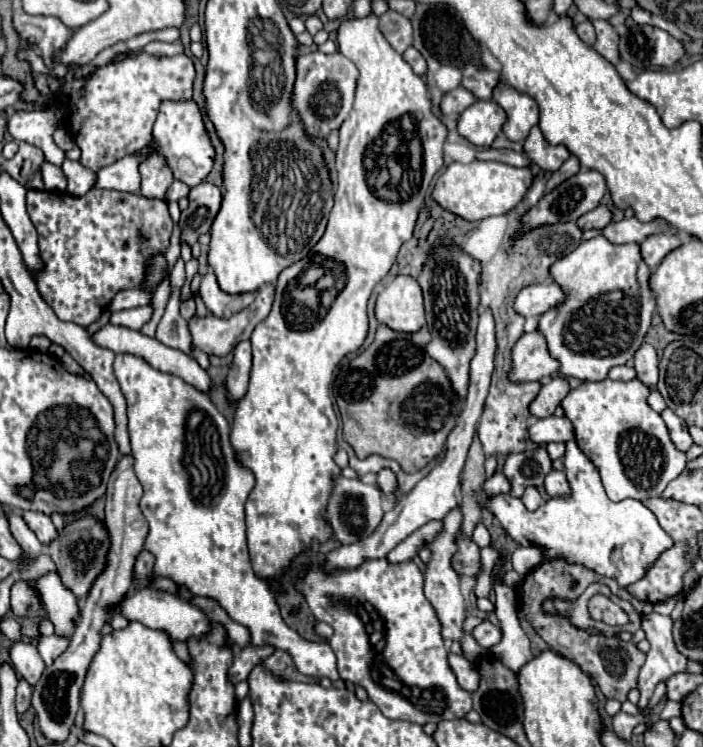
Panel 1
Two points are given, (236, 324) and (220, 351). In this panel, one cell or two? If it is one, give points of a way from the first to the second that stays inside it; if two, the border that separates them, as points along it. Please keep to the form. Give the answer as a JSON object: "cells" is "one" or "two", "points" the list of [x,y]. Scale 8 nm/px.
{"cells":"one","points":[[227,338]]}

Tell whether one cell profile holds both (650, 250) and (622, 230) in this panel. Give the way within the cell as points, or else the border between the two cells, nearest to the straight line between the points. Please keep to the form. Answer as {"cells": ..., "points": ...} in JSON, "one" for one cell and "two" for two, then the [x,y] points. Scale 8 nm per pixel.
{"cells":"two","points":[[639,244],[645,241],[647,237],[650,237],[655,233],[675,231]]}

